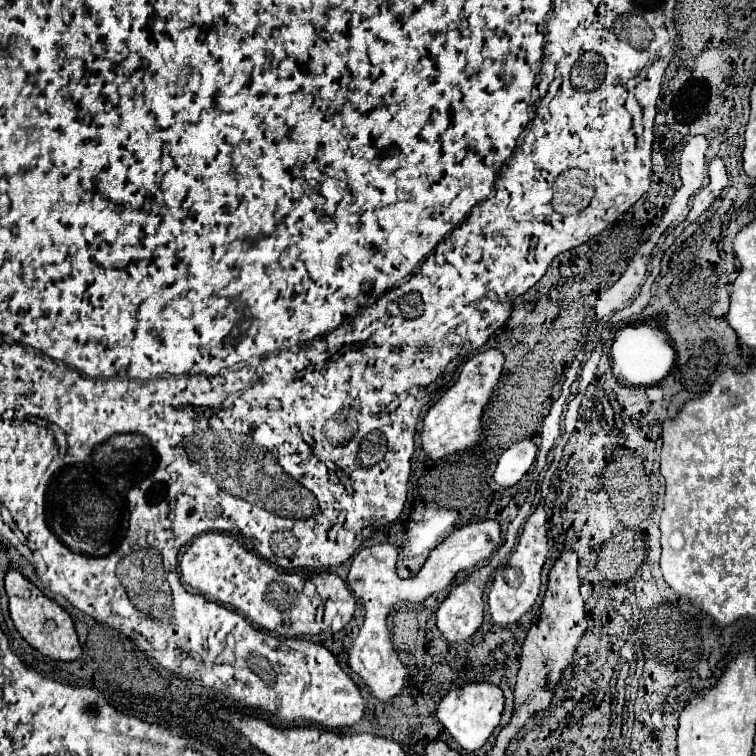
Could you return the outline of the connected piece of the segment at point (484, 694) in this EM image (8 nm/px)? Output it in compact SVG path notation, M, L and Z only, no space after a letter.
M476 681L476 683L466 683L462 687L450 689L436 705L436 717L462 749L474 753L486 743L486 739L500 725L502 707L504 707L502 691L492 683Z

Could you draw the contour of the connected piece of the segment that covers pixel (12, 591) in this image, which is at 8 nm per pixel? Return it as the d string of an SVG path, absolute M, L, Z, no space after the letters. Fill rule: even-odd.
M8 567L8 571L6 571L6 593L8 593L8 599L10 599L8 611L10 611L10 617L12 617L18 633L36 651L40 651L42 655L46 655L50 659L58 659L58 661L74 661L82 655L78 635L74 631L74 623L72 623L70 615L60 605L56 605L56 601L42 595L42 591L34 583L30 583L20 571L14 571L12 567ZM46 621L56 623L56 629L52 633L44 631Z

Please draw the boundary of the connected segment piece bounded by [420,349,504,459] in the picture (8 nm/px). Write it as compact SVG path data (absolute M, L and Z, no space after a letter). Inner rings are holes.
M488 349L486 353L478 353L476 357L472 357L462 367L458 381L440 397L438 403L428 409L424 417L420 439L426 455L430 455L432 459L440 459L450 453L474 447L474 431L480 431L482 409L492 395L492 383L498 383L500 379L500 365L504 365L504 355L498 349Z

